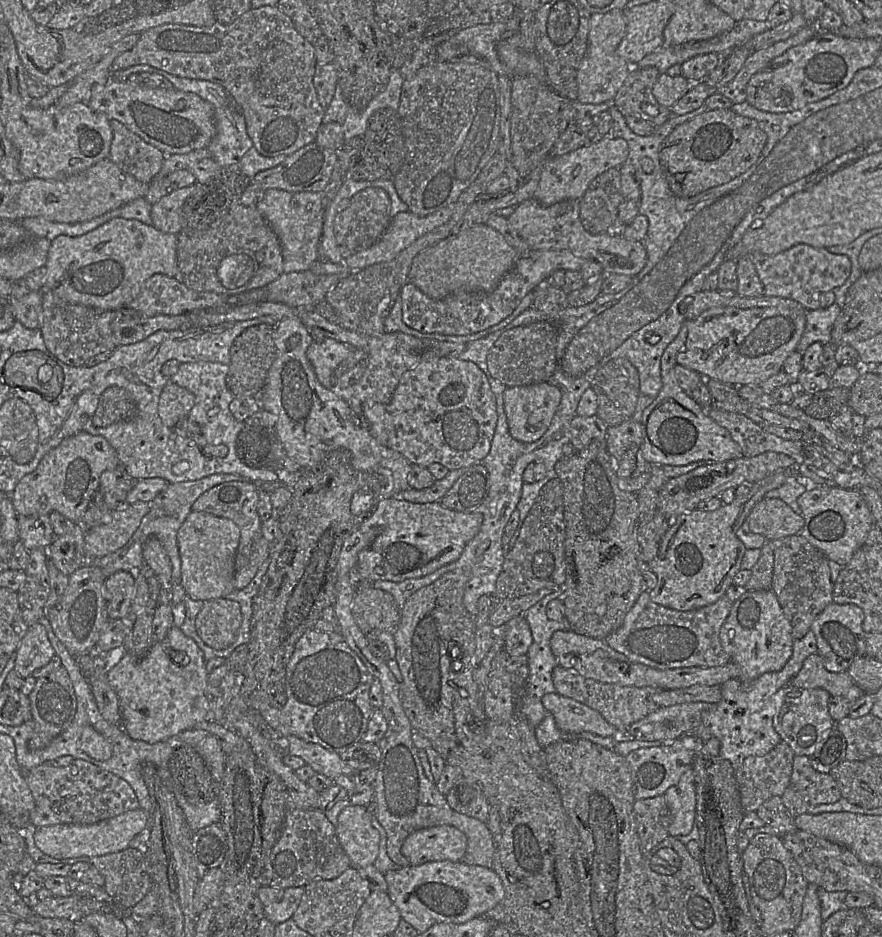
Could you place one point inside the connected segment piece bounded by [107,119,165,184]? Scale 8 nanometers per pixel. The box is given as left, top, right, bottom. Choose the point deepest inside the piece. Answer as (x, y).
(133, 155)

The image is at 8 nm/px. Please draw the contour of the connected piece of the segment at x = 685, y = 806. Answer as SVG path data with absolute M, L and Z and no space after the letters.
M689 768L679 782L665 792L669 807L671 836L688 835L694 825L696 817L697 795L693 768Z

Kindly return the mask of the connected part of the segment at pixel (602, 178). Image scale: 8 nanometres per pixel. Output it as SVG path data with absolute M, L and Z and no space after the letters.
M619 168L598 175L579 199L579 217L584 229L593 235L613 231L623 201Z

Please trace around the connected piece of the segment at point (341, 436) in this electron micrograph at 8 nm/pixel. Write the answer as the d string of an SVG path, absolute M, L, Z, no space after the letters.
M298 317L285 318L279 321L275 328L275 357L268 370L265 384L257 398L260 407L271 412L276 417L276 423L273 428L276 439L282 444L287 458L299 465L302 470L318 465L333 450L347 449L351 453L351 465L353 468L377 475L381 483L382 498L399 496L403 491L410 488L408 476L411 470L411 463L399 452L378 443L371 436L367 423L363 423L355 415L349 403L319 382L306 356L306 351L312 341L310 330Z

